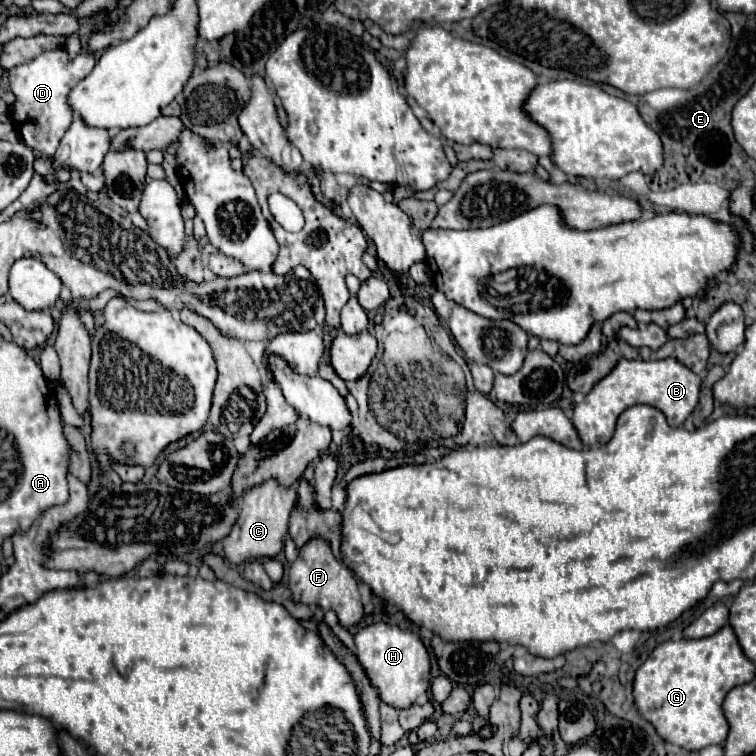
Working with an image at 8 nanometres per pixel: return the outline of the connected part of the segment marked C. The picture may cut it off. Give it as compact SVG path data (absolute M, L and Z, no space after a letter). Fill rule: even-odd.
M307 467L303 475L291 486L281 486L277 480L269 478L261 482L259 486L249 488L243 498L239 498L241 514L237 524L233 526L231 534L223 540L223 550L225 556L231 564L241 564L251 558L273 558L281 552L283 548L283 538L287 534L287 522L289 522L289 512L295 504L297 498L297 488L301 480L312 481L314 474L313 467Z

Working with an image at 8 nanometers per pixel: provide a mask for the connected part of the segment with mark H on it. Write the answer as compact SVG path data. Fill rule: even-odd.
M375 622L361 628L355 634L357 658L371 676L371 684L377 688L379 698L395 708L409 708L421 694L431 686L431 660L425 644L411 630L391 626L385 622Z

